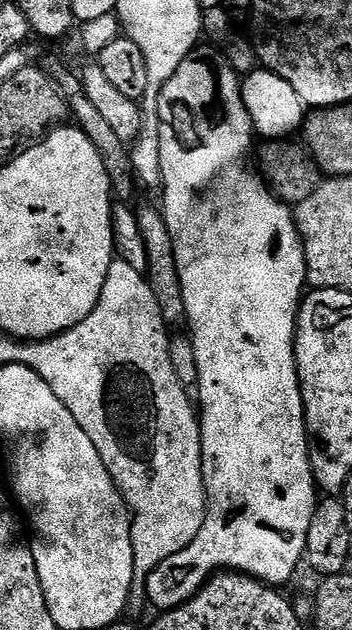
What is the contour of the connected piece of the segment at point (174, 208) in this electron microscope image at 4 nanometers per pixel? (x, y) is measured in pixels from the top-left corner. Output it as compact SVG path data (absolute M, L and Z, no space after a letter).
M209 48L210 50L195 49L194 53L188 55L180 64L180 68L176 68L176 72L172 76L172 80L168 80L168 84L164 84L164 88L158 91L158 123L160 124L160 168L162 169L161 193L166 193L166 199L160 203L161 209L166 215L166 223L168 224L168 232L172 232L172 244L176 248L176 268L180 272L180 284L184 288L184 304L186 305L186 320L188 323L188 337L194 344L196 352L196 368L200 372L200 396L196 399L197 405L200 407L200 421L202 423L202 475L204 476L204 488L206 489L206 519L204 520L204 528L200 528L200 536L196 536L196 540L192 540L192 544L188 544L188 548L184 548L180 552L176 552L176 556L168 556L168 560L164 560L164 564L160 564L160 568L156 568L156 572L152 572L146 577L146 600L151 607L155 606L155 611L165 612L174 610L178 606L184 605L189 598L194 597L215 574L219 572L237 572L246 574L249 578L257 578L259 582L265 582L266 585L275 588L285 587L285 582L293 576L298 570L298 565L303 565L306 557L306 541L308 540L308 528L312 524L312 516L315 508L318 507L320 501L320 491L314 485L314 473L310 467L310 448L311 443L308 441L306 433L306 409L302 403L302 389L298 383L298 365L296 364L296 356L294 355L294 335L298 332L298 310L302 307L304 291L307 289L306 280L306 253L302 247L302 238L298 235L298 226L294 223L294 211L287 203L283 202L269 185L257 173L254 174L245 166L242 161L250 154L250 145L256 139L256 131L252 120L248 116L248 108L244 108L244 100L242 99L242 83L240 76L232 68L232 64L228 64L228 60L222 55L222 51L217 48Z

